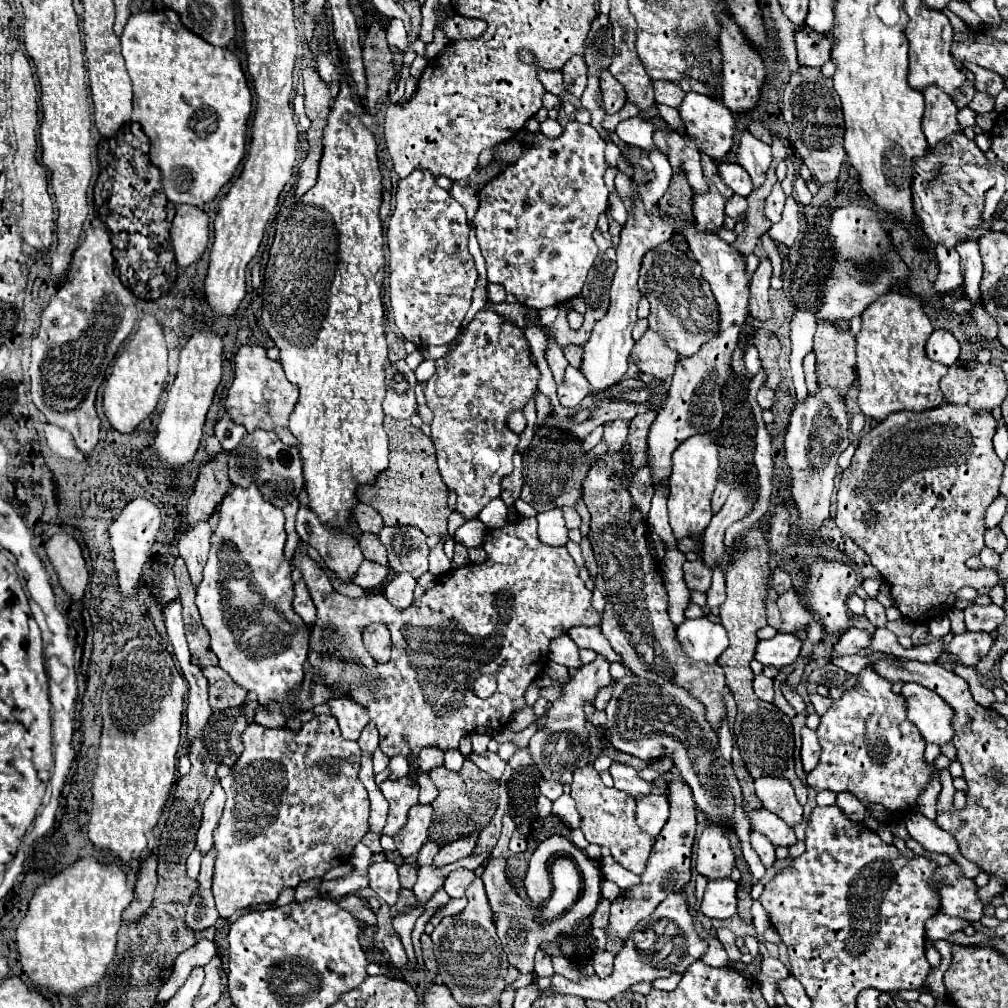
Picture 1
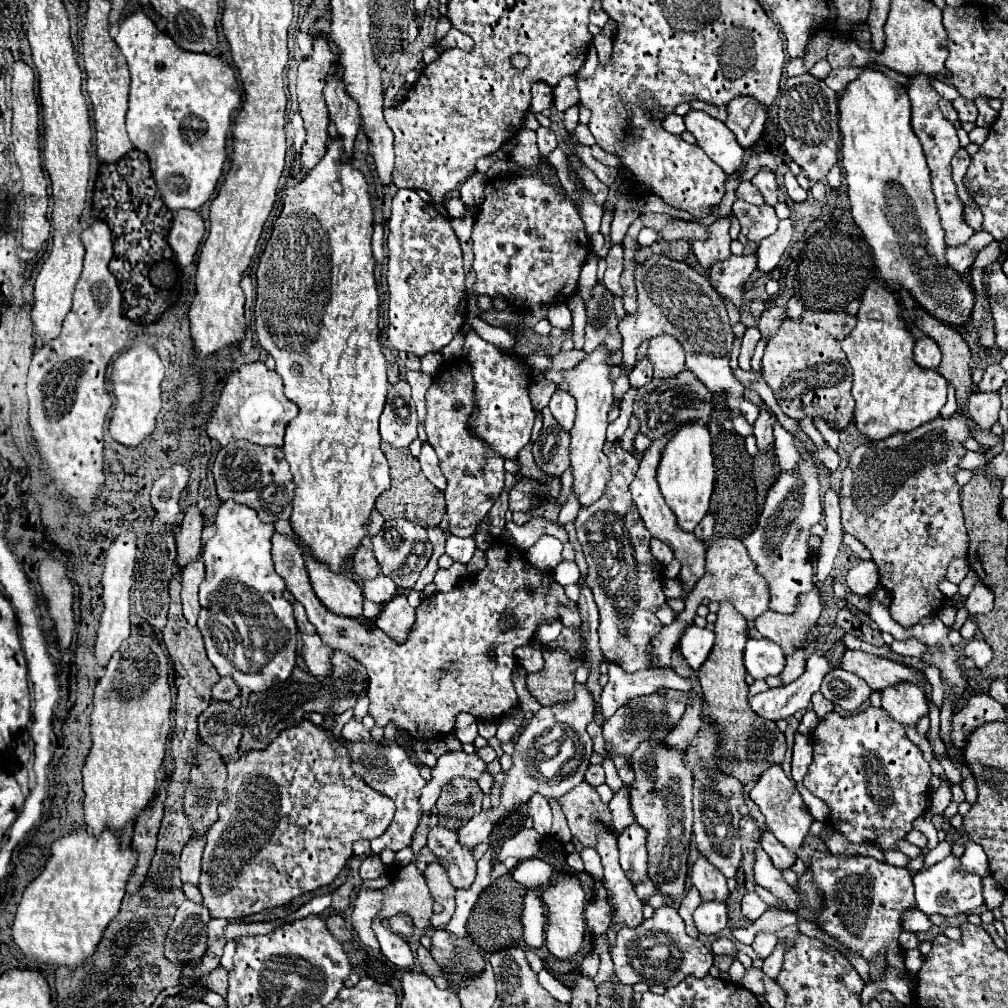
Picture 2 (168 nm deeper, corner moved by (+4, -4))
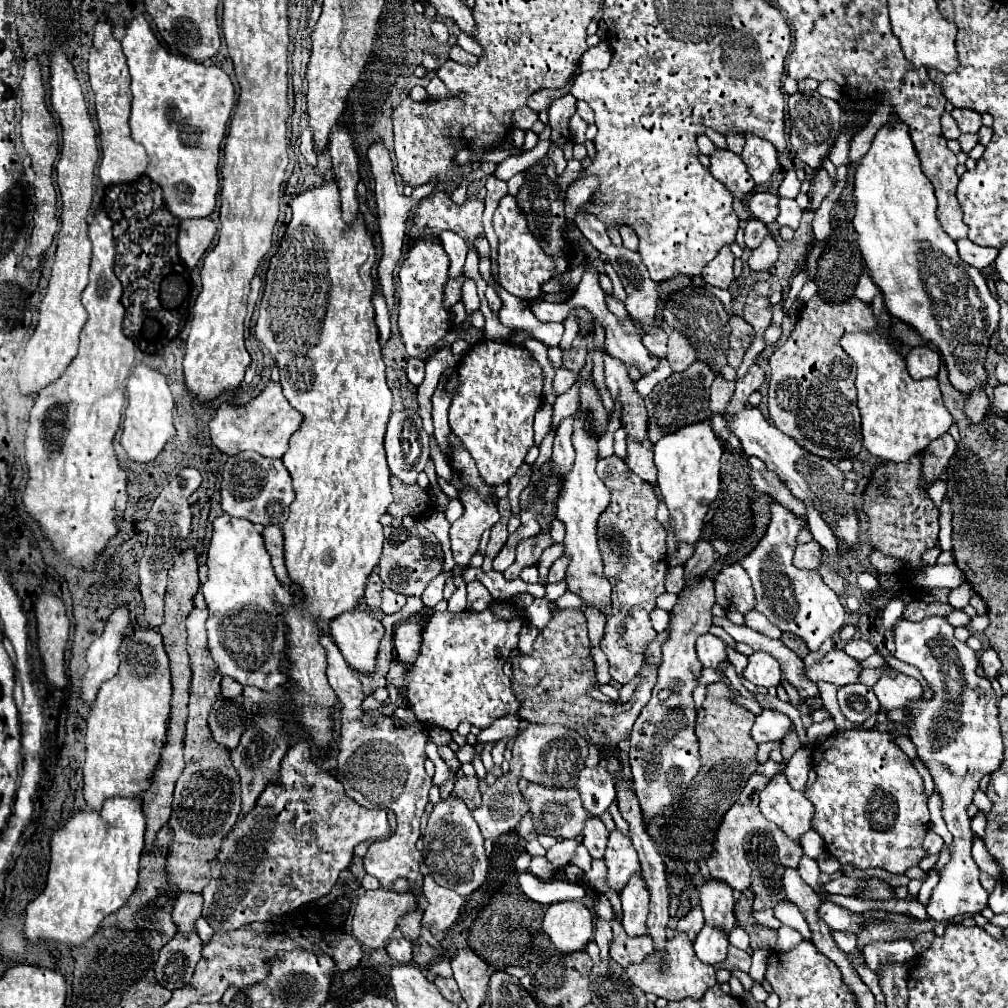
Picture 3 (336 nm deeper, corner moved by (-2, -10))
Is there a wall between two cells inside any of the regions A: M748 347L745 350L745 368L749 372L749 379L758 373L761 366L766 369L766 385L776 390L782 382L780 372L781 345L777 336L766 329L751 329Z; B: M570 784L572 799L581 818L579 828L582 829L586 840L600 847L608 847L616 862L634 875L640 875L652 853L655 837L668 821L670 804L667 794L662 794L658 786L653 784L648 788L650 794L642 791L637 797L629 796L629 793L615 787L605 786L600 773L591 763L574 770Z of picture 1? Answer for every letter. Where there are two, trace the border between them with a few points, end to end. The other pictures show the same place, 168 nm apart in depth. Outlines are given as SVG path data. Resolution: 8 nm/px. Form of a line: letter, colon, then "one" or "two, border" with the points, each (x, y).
A: two, border (756, 330), (752, 335), (752, 341), (762, 365)
B: two, border (635, 797), (635, 821), (643, 831), (654, 837)

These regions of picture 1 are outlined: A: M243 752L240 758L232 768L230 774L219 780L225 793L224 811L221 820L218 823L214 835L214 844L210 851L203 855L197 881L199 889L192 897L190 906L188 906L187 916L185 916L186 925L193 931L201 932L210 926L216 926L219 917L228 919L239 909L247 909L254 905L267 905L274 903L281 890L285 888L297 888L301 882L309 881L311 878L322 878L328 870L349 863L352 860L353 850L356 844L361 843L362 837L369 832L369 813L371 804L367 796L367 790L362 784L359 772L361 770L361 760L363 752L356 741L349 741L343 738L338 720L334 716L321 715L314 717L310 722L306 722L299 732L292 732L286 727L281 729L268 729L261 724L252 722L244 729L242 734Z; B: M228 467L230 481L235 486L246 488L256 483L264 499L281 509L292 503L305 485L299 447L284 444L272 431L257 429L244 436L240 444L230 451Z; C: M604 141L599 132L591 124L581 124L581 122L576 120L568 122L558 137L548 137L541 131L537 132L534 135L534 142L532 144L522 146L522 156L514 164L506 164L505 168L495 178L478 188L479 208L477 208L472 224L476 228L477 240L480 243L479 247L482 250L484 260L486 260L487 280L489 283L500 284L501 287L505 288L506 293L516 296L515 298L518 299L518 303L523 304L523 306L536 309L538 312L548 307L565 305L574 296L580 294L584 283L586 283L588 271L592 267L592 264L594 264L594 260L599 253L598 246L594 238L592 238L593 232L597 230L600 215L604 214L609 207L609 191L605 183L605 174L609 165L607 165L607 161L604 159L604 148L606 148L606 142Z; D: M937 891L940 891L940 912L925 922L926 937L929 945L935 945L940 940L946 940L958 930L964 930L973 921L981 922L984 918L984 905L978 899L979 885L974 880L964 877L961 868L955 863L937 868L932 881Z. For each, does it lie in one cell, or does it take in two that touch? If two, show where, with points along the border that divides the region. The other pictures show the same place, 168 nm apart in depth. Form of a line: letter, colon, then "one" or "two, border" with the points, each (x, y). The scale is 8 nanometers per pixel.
A: two, border (213, 846), (216, 850), (216, 858), (213, 864), (210, 888), (219, 916)
B: one
C: one
D: two, border (940, 912), (942, 911), (949, 916), (967, 918), (971, 922)

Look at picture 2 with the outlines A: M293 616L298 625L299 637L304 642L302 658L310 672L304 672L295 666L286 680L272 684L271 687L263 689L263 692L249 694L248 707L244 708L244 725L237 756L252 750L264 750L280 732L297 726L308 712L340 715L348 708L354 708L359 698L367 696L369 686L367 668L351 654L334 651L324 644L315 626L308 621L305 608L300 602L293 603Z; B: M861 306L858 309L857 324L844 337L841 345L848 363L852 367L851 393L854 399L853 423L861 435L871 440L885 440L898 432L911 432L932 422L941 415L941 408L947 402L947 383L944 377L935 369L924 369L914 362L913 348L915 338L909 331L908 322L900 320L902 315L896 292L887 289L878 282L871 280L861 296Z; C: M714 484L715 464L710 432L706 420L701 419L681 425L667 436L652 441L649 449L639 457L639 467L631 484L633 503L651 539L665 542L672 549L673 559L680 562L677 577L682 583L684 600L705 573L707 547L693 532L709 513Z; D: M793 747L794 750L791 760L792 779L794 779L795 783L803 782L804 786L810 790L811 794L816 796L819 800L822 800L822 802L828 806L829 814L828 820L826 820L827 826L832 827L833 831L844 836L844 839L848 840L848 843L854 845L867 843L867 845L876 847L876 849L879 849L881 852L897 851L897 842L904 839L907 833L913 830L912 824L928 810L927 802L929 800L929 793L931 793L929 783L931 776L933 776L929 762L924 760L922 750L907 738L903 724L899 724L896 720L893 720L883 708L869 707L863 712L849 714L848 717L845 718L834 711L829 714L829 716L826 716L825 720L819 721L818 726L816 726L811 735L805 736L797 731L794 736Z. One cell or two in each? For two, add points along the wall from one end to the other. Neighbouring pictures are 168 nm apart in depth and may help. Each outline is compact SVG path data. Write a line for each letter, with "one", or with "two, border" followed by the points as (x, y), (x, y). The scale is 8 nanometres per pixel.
A: two, border (335, 651), (330, 657), (332, 672), (329, 675), (319, 676), (308, 672)
B: one
C: two, border (675, 431), (660, 449), (654, 477), (657, 488), (676, 522), (685, 531), (692, 533)
D: two, border (811, 735), (812, 757), (803, 776), (803, 781)

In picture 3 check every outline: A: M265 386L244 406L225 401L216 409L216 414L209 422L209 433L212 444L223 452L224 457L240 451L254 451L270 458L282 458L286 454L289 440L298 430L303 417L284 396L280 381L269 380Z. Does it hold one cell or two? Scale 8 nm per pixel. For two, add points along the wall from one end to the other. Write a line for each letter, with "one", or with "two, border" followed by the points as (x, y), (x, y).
A: one

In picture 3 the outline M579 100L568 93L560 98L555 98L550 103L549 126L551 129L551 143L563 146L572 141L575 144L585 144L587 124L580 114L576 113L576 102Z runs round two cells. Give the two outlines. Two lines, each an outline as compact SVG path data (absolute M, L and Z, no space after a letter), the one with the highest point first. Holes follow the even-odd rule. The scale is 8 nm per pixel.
M568 93L560 98L555 98L550 103L549 110L549 126L551 129L551 143L563 146L571 141L571 133L569 122L572 115L577 114L576 102L579 100Z
M580 114L572 115L572 119L569 122L569 129L571 133L571 141L575 144L585 144L586 137L585 132L587 129L587 124L582 118Z

